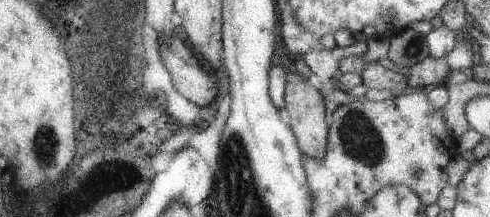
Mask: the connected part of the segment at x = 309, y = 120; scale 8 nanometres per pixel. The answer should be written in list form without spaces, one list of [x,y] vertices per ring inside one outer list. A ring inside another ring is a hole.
[[[305,78],[288,82],[284,100],[300,150],[307,157],[323,161],[327,153],[328,126],[325,101],[319,90],[311,89]]]

